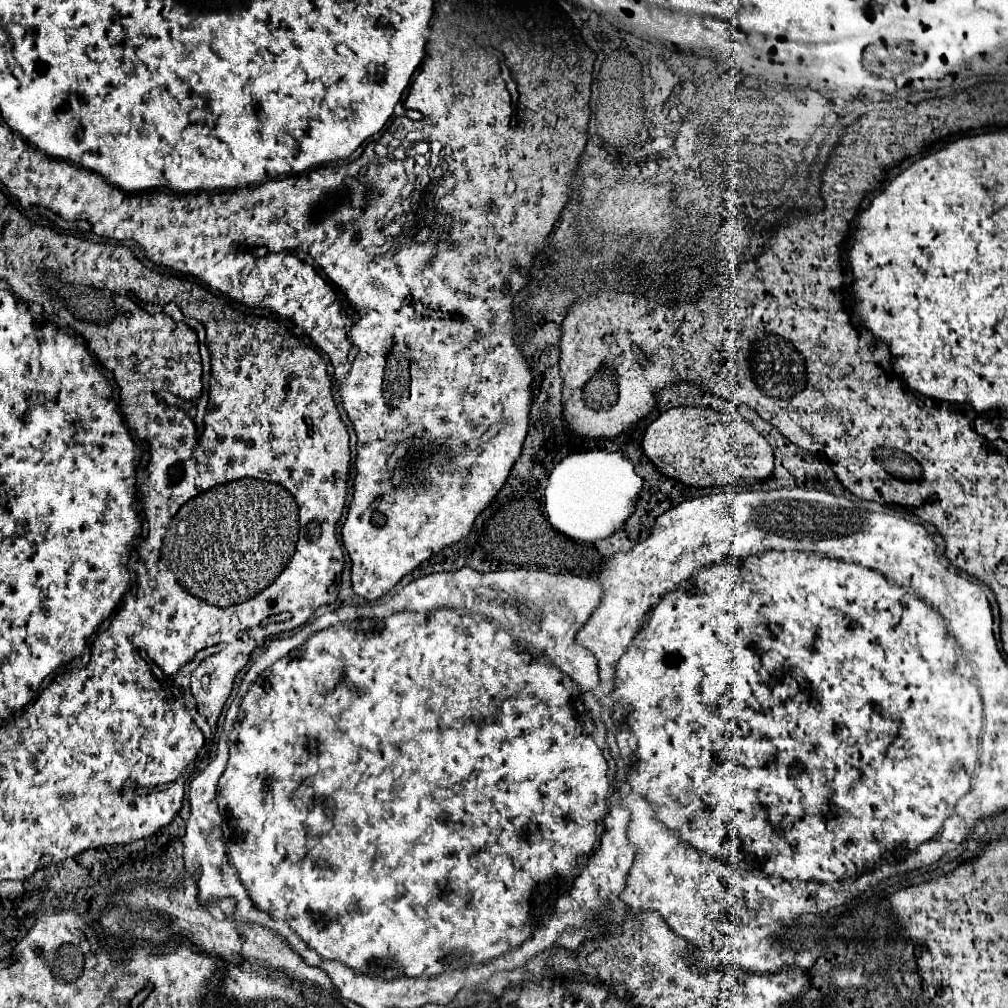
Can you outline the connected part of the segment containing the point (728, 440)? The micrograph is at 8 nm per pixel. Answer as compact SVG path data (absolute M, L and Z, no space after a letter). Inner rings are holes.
M673 407L661 413L643 435L643 451L663 475L689 487L763 483L775 465L771 445L749 421L703 407Z

